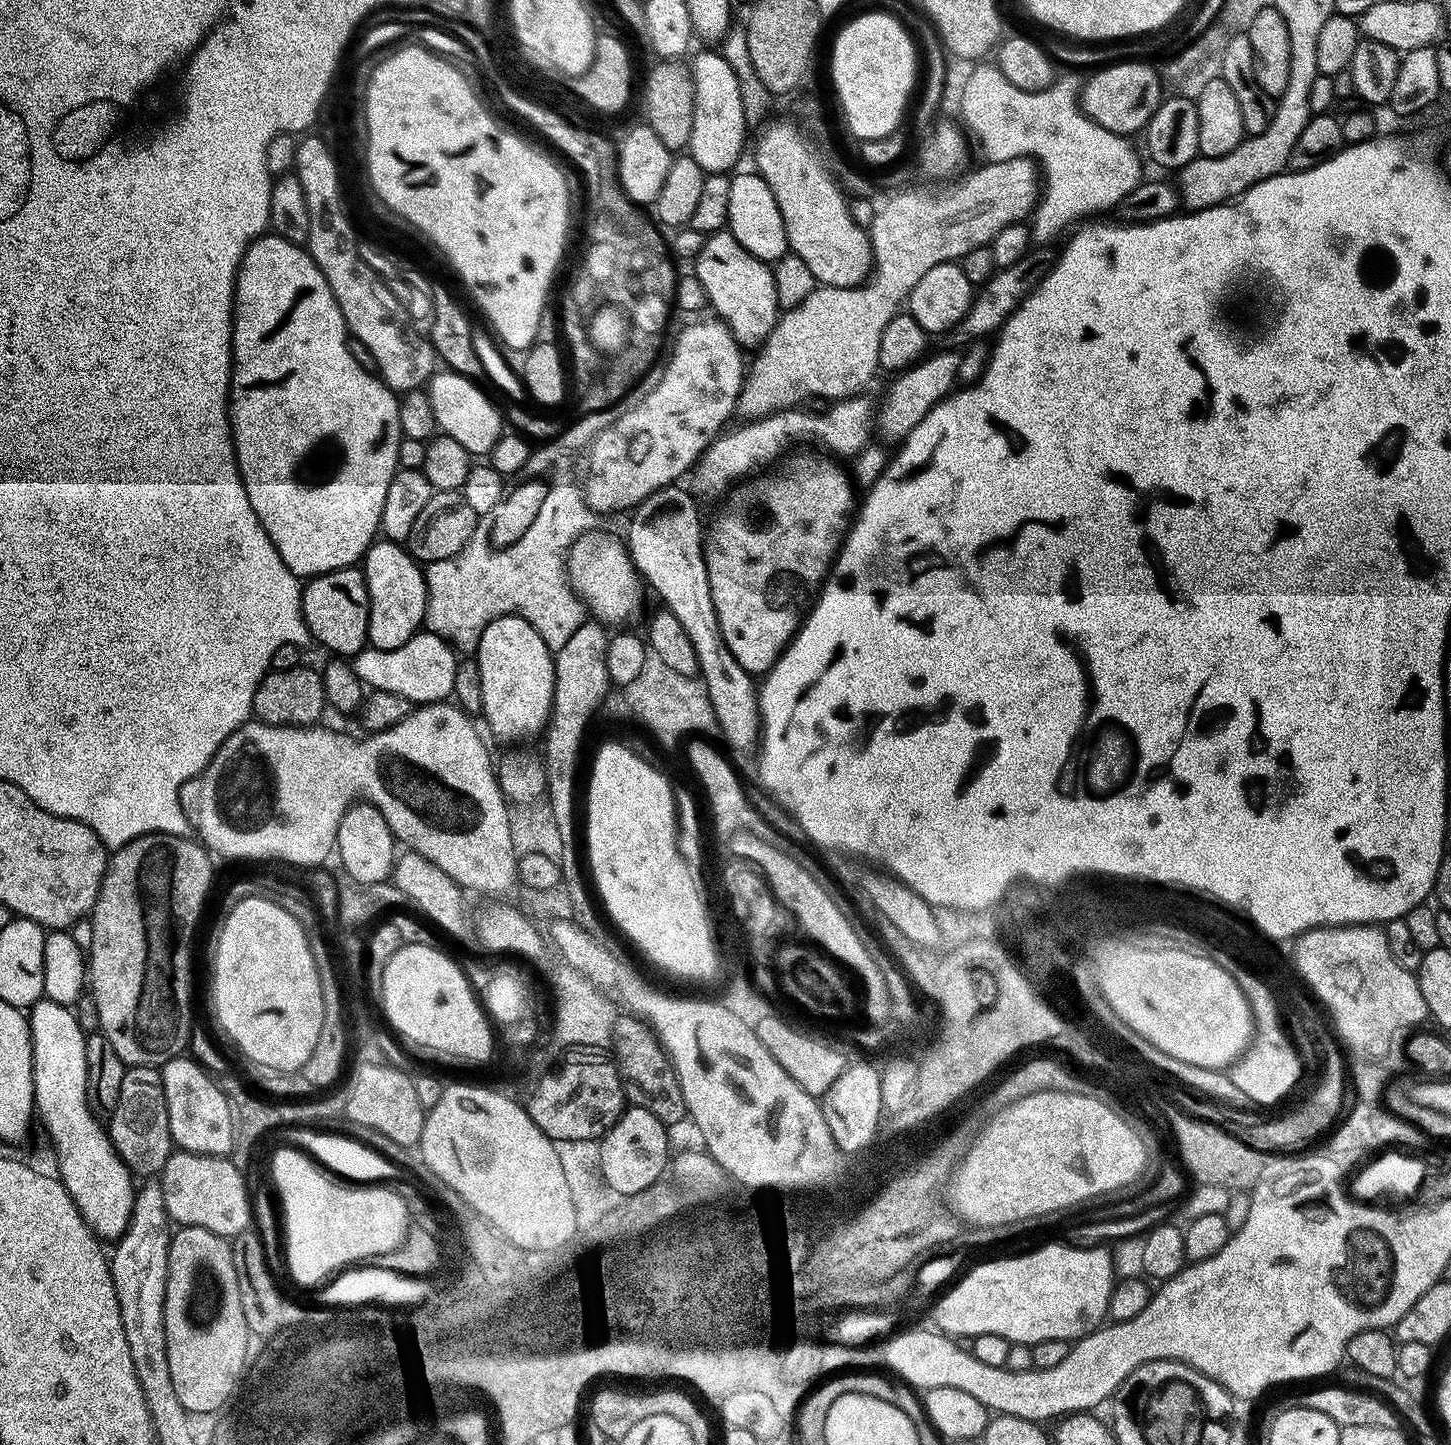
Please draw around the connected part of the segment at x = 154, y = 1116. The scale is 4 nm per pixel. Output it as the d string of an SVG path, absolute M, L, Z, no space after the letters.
M150 1064L126 1067L117 1104L107 1118L108 1137L112 1139L114 1150L120 1155L133 1177L160 1176L167 1159L174 1151L161 1069Z

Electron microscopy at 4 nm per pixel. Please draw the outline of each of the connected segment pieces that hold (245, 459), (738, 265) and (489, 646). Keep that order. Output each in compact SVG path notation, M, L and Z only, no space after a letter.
M265 234L252 241L240 259L232 294L232 383L228 393L228 419L232 422L236 464L240 467L240 477L250 498L250 506L254 506L254 514L258 514L258 522L262 522L262 530L266 530L270 542L274 542L274 550L278 550L282 562L286 562L288 569L301 578L321 576L339 568L351 568L363 557L380 532L380 515L382 506L386 506L386 490L390 490L392 475L398 471L396 459L402 439L400 400L397 393L385 386L379 375L371 371L368 373L356 361L348 344L350 333L344 325L342 310L311 255L301 245L291 244L286 238L275 234Z
M727 230L711 233L705 239L702 250L695 258L694 267L696 267L694 274L698 278L698 282L702 282L708 295L711 311L716 311L713 313L728 325L737 344L744 350L748 350L748 348L752 348L751 350L759 349L765 338L774 330L777 319L782 312L778 302L778 294L774 290L771 267L765 261L759 260L754 254L747 252Z
M517 616L498 618L482 630L474 659L481 674L482 718L489 723L495 739L502 742L539 737L552 714L556 661L538 630Z

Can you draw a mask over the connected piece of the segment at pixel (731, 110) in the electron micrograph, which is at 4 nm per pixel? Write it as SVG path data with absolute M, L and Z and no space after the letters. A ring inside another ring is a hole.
M719 51L698 53L696 61L691 61L690 67L692 70L692 81L696 83L696 89L694 90L694 126L690 130L690 142L686 149L687 155L692 156L694 162L696 162L706 174L714 172L731 173L733 171L731 168L739 162L740 155L744 152L744 135L749 135L750 132L748 123L744 117L744 111L742 110L742 94L738 94L738 78L734 78L734 70L730 70L730 62L726 62L726 58Z

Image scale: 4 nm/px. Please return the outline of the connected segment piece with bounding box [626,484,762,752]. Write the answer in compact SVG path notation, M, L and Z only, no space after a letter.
M671 484L660 488L636 506L626 547L643 581L652 586L663 607L676 616L690 639L717 729L736 751L753 751L762 731L758 688L722 638L705 568L704 526L693 498L678 487Z

